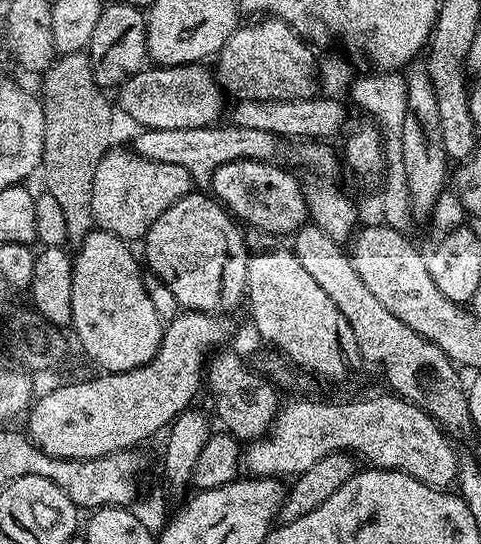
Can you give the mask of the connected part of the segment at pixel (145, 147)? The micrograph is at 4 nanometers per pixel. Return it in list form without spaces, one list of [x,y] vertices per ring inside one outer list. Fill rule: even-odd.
[[[217,124],[208,128],[197,127],[188,128],[187,130],[159,130],[158,128],[148,128],[138,131],[133,144],[132,151],[137,155],[147,158],[149,161],[163,162],[167,165],[183,166],[194,180],[194,185],[198,189],[206,189],[213,180],[214,172],[221,165],[227,162],[239,160],[268,160],[272,161],[277,152],[277,137],[265,130],[255,130],[254,128],[239,127],[234,124],[223,125]]]

